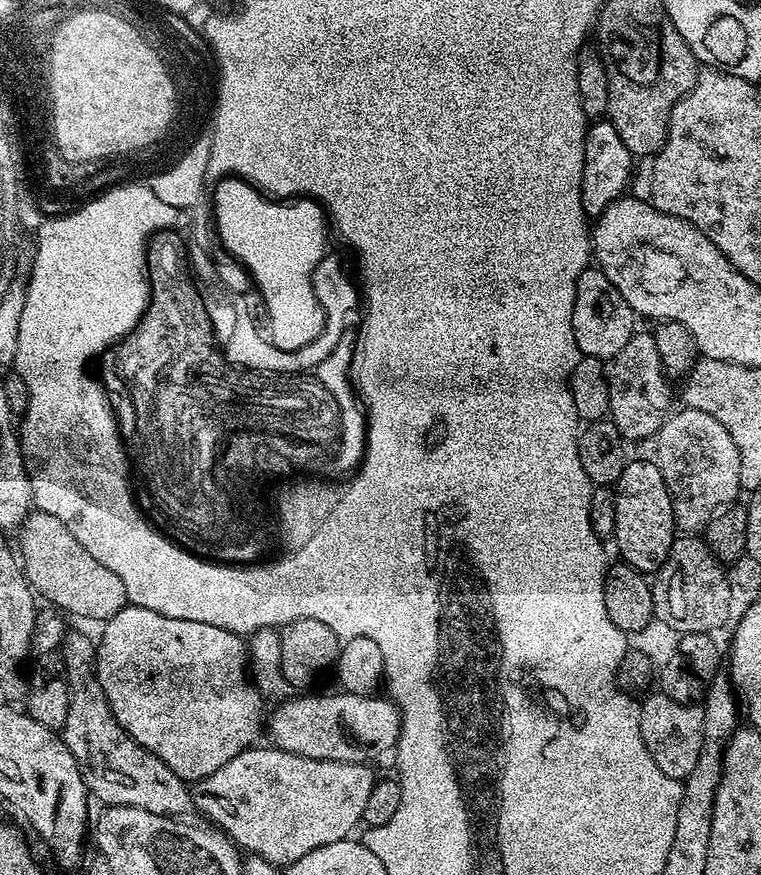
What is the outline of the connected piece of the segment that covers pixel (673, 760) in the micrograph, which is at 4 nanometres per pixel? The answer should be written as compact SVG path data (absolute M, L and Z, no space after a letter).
M663 694L643 697L640 709L640 737L654 758L658 770L670 778L684 781L694 770L704 745L704 709L696 704L679 704Z

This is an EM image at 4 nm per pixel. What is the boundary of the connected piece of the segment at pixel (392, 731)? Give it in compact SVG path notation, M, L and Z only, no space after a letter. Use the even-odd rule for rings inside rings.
M336 690L333 696L304 696L308 694L300 694L295 698L289 698L283 702L277 703L276 708L271 709L270 715L266 720L266 732L272 735L271 743L275 747L280 748L283 752L289 752L295 756L305 756L306 758L314 758L315 760L329 760L330 762L342 762L343 764L368 764L372 762L375 756L380 756L383 752L391 753L396 747L396 740L400 736L400 712L396 709L395 704L392 703L391 699L385 698L380 694L373 694L371 696L359 696L358 694L350 694L343 690Z

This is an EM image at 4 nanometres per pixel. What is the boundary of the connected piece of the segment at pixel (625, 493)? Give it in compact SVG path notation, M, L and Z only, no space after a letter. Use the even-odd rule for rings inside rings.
M629 459L624 465L620 480L614 486L616 494L616 535L614 543L620 551L619 559L623 563L634 566L639 572L654 574L668 561L672 543L676 541L678 529L674 518L674 506L670 498L670 490L662 478L662 470L651 459Z

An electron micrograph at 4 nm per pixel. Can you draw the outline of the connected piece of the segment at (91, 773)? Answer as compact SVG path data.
M69 631L62 645L62 663L64 665L64 680L68 683L68 713L62 729L64 745L74 754L81 772L84 774L84 784L89 793L101 800L101 805L134 806L142 810L150 810L150 814L159 816L183 817L184 812L192 812L192 794L189 785L180 779L174 770L170 770L150 750L146 750L133 736L120 725L118 718L110 710L110 702L106 702L106 694L95 678L97 641L92 640L84 632Z

